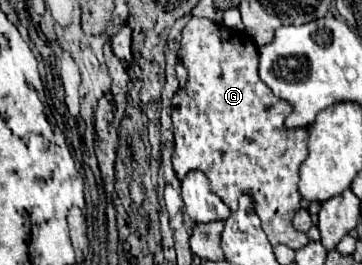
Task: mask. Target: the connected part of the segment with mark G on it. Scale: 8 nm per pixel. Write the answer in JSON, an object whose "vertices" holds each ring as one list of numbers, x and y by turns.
{"vertices":[[192,17,188,21,188,25,184,27,182,31,182,45,180,45,180,57,188,69,188,81,186,85,174,93,174,99,172,99,172,121,174,121,174,155,172,155,172,163,174,163,174,171,178,175,178,179,184,179,190,171,202,171,210,183,210,191,214,191,214,195,218,195,232,211,238,207,238,197,242,191,248,191,254,201,256,201,256,213,260,215,262,219,262,227,270,239,272,245,288,245,290,249,300,249,304,245,310,243,308,235,306,233,300,233,294,229,292,225,292,219,296,215,296,211,300,209,300,191,298,191,298,167,304,163,306,159,306,139,308,139,308,131,310,127,298,127,298,129,286,129,284,127,284,119,290,115,292,107,290,103,286,103,284,99,278,99,258,77,258,47,256,43,250,39,250,35,246,35,244,31,234,31,234,29,228,29,224,27,222,23,216,23,212,19,206,19,206,17]]}

